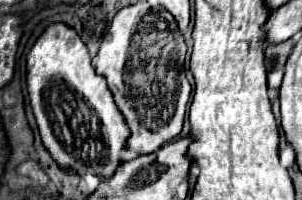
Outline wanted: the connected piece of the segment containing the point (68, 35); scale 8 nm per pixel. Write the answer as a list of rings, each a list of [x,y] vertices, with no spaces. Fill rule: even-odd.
[[[52,23],[32,45],[26,57],[26,85],[42,141],[54,161],[64,169],[88,169],[98,177],[110,177],[128,139],[128,125],[118,111],[106,79],[90,63],[86,43],[66,23]]]

